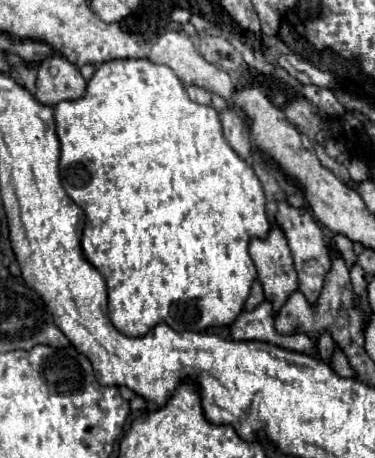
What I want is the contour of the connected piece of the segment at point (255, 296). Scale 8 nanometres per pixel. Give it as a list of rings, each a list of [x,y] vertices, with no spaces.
[[[256,281],[254,285],[252,285],[252,291],[250,291],[250,295],[248,295],[248,299],[246,299],[246,309],[248,311],[252,311],[256,305],[260,305],[264,301],[264,293],[262,293],[262,287],[260,287],[260,283]]]

